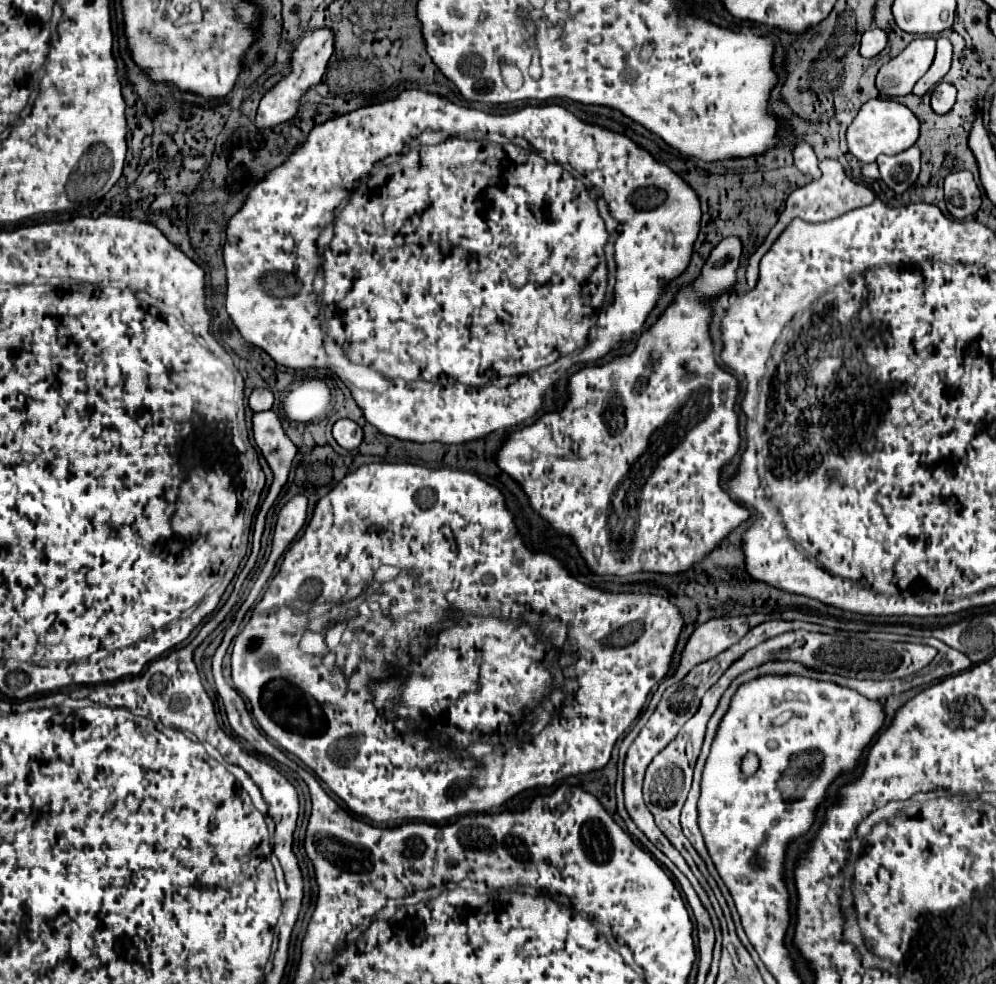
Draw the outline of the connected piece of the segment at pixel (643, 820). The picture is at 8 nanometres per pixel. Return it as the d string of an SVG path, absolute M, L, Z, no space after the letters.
M765 621L765 623L757 625L757 627L753 627L739 643L735 643L733 647L729 647L727 651L723 651L721 655L717 655L717 657L713 657L713 659L709 659L709 661L703 661L703 663L697 665L685 679L681 679L679 683L671 685L671 687L663 693L661 703L657 705L655 713L649 717L647 725L641 729L641 733L637 735L637 739L633 741L633 745L629 747L629 753L627 753L627 759L625 759L625 807L627 807L627 811L629 811L629 817L631 817L631 819L635 821L635 825L647 835L647 839L649 839L657 849L661 849L661 851L679 867L679 871L683 871L685 877L691 879L691 883L693 883L695 887L697 887L697 881L695 881L689 865L687 865L685 859L681 857L681 853L669 843L669 839L659 831L659 827L657 827L655 821L653 821L651 811L645 807L643 793L641 793L645 769L649 767L649 763L653 761L653 757L655 757L659 751L663 751L663 749L677 737L679 727L683 727L683 723L695 715L695 711L699 709L699 703L701 703L701 697L705 695L705 691L707 691L713 683L717 683L717 679L727 671L727 667L729 667L733 661L737 661L739 657L743 657L749 649L753 649L753 645L759 645L759 643L763 643L763 641L775 637L775 635L781 635L781 633L787 633L787 631L793 631L793 629L815 629L815 627L817 627L819 631L823 629L821 625L813 625L813 623L805 623L805 621Z

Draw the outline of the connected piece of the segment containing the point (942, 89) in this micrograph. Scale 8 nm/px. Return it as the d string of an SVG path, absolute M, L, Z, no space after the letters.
M937 83L935 89L931 91L931 107L935 113L943 115L947 111L951 111L953 103L955 103L955 87L949 85L949 83Z

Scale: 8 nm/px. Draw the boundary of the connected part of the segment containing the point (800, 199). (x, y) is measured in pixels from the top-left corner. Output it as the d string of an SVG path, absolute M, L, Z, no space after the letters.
M825 159L825 161L819 163L819 169L821 169L821 173L823 173L819 179L811 181L809 185L805 185L805 187L801 187L801 189L797 189L797 191L793 191L793 193L789 195L787 207L785 207L785 211L781 213L779 221L773 225L773 229L769 231L769 235L765 237L765 241L761 243L761 247L749 257L749 265L747 265L747 271L745 271L745 277L747 277L747 285L749 285L749 287L755 287L755 283L757 283L757 265L759 265L761 257L769 251L769 247L773 245L773 241L779 237L779 233L787 227L787 223L789 223L793 217L801 217L803 221L811 221L811 223L819 223L819 221L835 219L835 217L839 217L839 215L843 215L843 213L847 213L847 211L851 211L851 209L857 209L857 207L863 207L863 205L873 203L875 193L873 193L869 187L865 187L865 185L861 185L861 183L855 183L851 177L847 177L847 175L845 175L845 169L843 169L843 165L841 165L839 161L835 161L835 159Z

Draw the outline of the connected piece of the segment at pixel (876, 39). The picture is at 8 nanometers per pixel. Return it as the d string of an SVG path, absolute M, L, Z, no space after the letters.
M871 27L861 37L861 49L859 49L859 53L861 53L861 57L867 57L869 59L869 57L879 55L885 49L885 45L887 45L885 31L881 31L877 27Z

